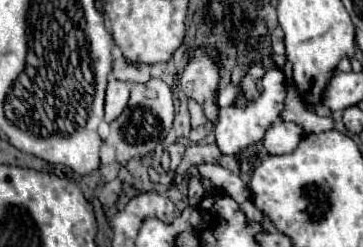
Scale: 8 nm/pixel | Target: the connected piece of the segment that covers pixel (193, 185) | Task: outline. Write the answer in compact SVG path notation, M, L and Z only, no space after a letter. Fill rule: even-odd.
M190 175L190 179L188 179L188 199L190 199L192 207L198 207L198 203L202 201L202 197L200 197L200 177Z

